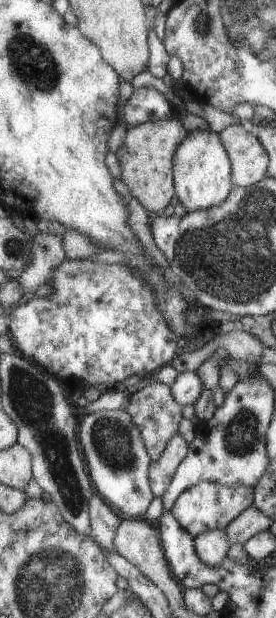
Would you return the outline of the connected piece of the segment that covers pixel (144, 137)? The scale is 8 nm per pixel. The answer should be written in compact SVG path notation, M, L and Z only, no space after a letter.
M170 116L128 127L123 144L116 153L121 166L121 180L128 186L131 196L151 215L161 213L176 195L174 157L177 146L184 142L188 133L181 120L172 119Z

